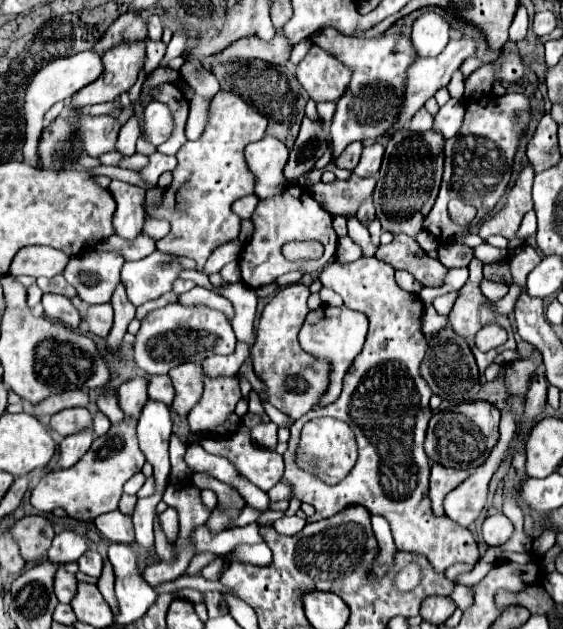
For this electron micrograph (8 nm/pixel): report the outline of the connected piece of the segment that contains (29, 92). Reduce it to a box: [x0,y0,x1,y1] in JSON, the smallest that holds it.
[24,51,102,135]

